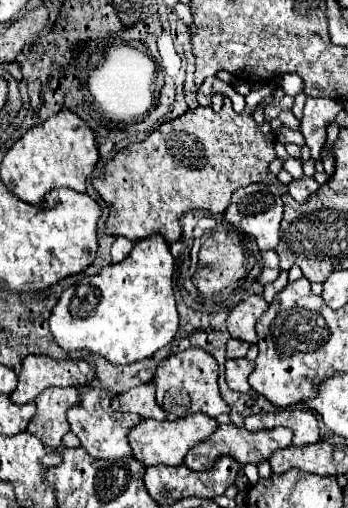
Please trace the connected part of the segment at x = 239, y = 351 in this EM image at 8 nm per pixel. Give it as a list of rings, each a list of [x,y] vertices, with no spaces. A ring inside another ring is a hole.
[[[229,338],[229,342],[227,342],[227,358],[243,358],[249,348],[251,348],[249,342]]]

